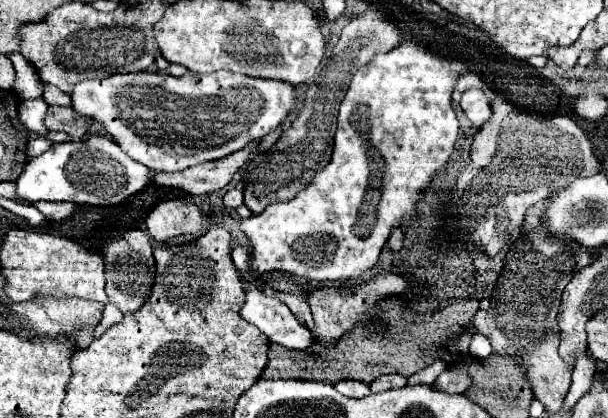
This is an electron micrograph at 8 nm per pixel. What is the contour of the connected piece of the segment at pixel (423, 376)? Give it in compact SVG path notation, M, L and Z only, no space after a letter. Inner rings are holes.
M436 360L430 367L418 371L416 375L410 375L410 377L408 377L408 385L418 385L418 383L428 383L428 385L430 385L430 383L434 383L434 381L438 379L438 375L447 368L444 362Z

